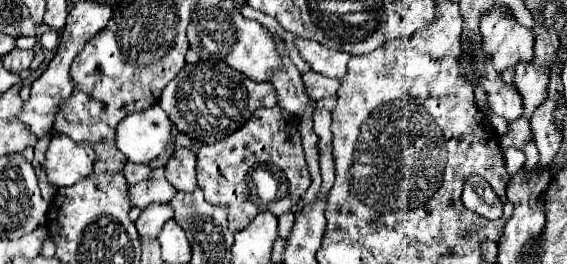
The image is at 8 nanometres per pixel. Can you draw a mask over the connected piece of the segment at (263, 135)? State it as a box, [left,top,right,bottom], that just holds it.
[197,107,311,233]

